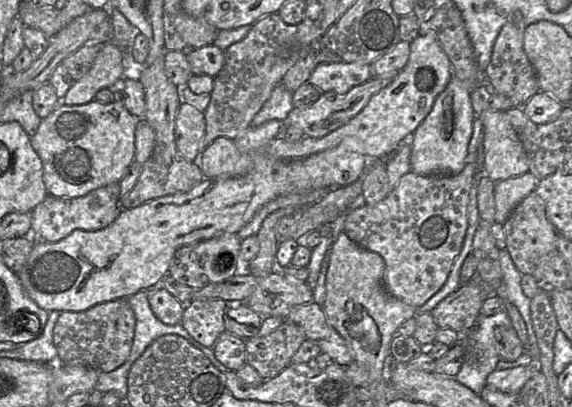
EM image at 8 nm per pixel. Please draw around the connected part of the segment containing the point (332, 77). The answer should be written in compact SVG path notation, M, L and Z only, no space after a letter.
M364 62L321 63L312 72L309 83L322 92L346 94L372 78L371 64Z

